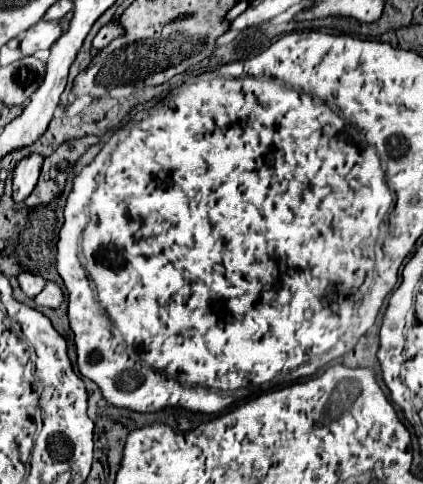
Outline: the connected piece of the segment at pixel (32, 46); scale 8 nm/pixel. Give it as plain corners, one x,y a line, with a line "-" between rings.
41,20
25,32
25,38
21,40
21,50
27,56
35,54
37,50
49,50
59,40
61,34
63,34
63,28
59,22

